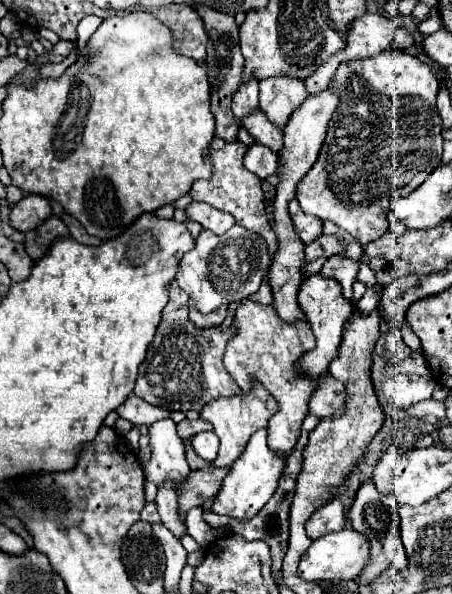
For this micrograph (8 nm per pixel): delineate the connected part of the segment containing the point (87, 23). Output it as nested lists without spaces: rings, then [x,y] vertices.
[[[87,16],[86,18],[82,19],[81,22],[78,24],[77,27],[77,34],[78,34],[78,49],[77,49],[77,56],[80,58],[82,56],[82,50],[86,46],[87,40],[91,37],[91,35],[97,30],[97,28],[102,23],[102,19],[97,16]]]

